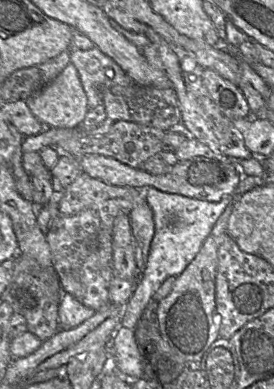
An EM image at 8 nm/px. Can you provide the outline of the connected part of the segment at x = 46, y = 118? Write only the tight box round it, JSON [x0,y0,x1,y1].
[25,63,89,127]

